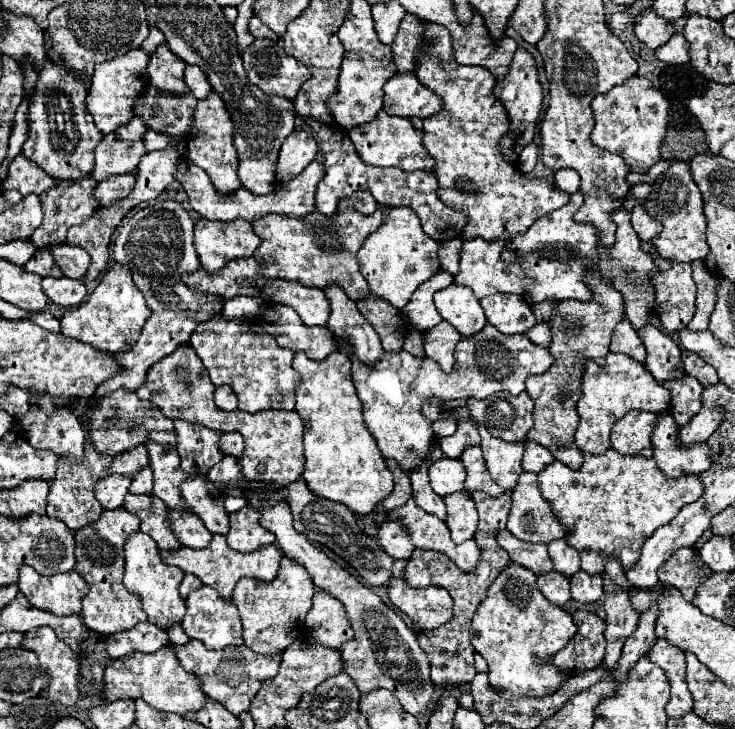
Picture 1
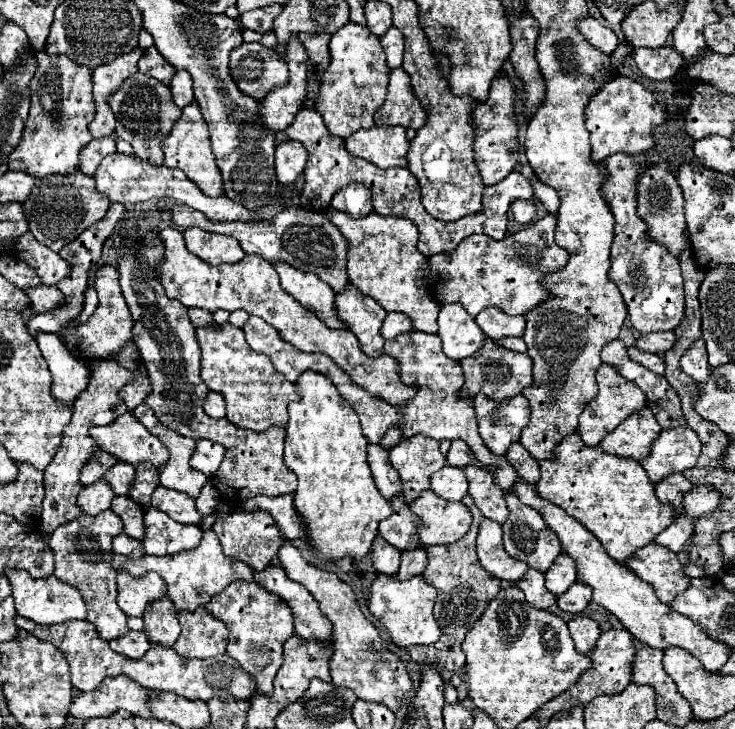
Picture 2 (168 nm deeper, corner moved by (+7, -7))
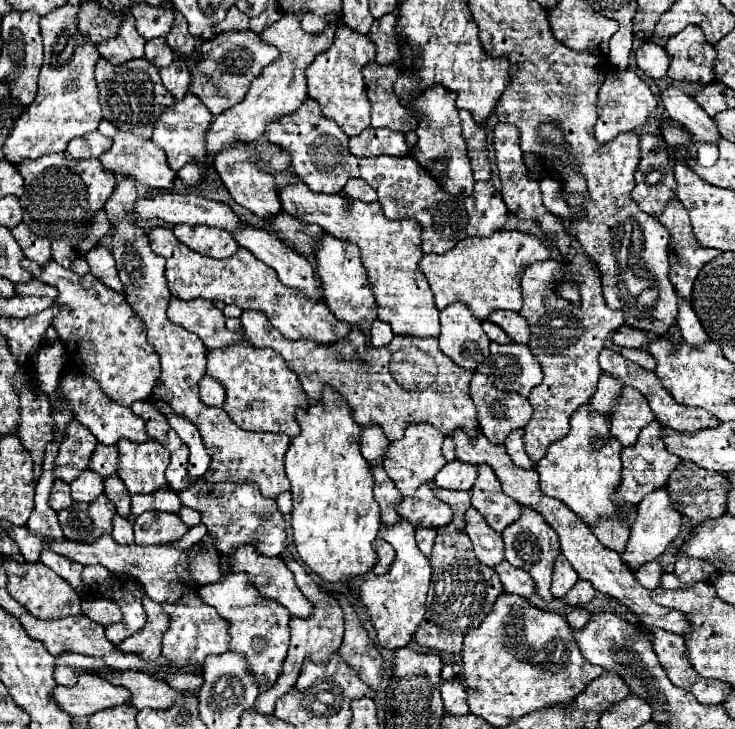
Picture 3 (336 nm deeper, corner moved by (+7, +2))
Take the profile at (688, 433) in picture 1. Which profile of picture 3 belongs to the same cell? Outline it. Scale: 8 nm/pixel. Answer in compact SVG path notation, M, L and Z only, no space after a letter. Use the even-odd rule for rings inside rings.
M657 420L651 422L649 426L645 426L639 434L639 440L629 446L629 448L623 448L621 452L621 462L623 462L623 480L621 480L621 486L617 488L617 494L615 494L615 502L619 508L627 506L627 504L639 504L639 500L643 500L643 496L655 488L661 488L667 484L667 478L669 474L681 464L681 458L671 454L663 442L663 430L665 430L665 424L659 424Z

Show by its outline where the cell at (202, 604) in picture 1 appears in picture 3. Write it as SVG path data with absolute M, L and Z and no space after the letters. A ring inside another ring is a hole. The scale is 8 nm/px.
M189 592L179 600L179 604L163 604L165 612L171 616L171 626L163 636L163 656L177 666L203 664L209 654L223 654L229 650L229 624L223 620L215 608L207 606L197 592Z

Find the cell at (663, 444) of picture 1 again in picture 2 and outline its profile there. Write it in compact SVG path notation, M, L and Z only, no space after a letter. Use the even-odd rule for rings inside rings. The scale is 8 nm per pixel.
M675 473L655 485L655 497L661 503L673 505L675 517L679 517L679 513L683 513L683 495L689 493L691 489L693 489L693 485L681 473Z

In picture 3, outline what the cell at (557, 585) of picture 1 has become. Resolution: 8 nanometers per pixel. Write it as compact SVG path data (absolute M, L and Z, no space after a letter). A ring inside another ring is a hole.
M507 560L503 564L499 564L499 566L495 566L495 572L499 574L505 592L519 594L519 596L527 598L527 596L535 594L535 590L537 590L533 578L525 570L511 566Z

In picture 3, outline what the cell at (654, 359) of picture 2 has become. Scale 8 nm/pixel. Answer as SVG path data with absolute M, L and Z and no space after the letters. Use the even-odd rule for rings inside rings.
M621 348L619 352L621 352L627 360L631 360L631 362L635 362L635 364L647 368L647 370L655 370L655 368L657 368L655 356L651 356L645 348Z

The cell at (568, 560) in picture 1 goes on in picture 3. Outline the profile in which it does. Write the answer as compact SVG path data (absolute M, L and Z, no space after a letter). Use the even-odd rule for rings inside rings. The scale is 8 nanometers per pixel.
M559 556L555 560L555 568L553 568L553 582L551 582L551 594L555 598L563 598L565 592L579 580L577 572L573 570L573 566L567 562L565 556Z

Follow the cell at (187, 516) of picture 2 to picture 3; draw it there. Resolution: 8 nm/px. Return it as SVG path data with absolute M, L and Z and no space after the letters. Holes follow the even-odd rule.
M159 488L151 494L143 494L143 496L133 496L131 500L131 512L133 518L137 518L139 514L147 512L147 510L159 510L159 512L179 512L183 508L181 498L175 490L171 488Z

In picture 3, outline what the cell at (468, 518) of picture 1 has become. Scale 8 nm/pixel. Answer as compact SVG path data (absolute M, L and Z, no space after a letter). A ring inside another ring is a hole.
M429 484L417 488L415 496L405 498L397 514L413 524L413 528L443 528L453 520L453 508L435 496Z

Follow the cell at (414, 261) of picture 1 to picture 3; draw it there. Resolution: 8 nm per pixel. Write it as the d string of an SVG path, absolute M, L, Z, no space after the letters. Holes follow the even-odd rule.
M301 180L289 182L279 200L285 212L299 216L301 220L319 224L327 234L339 240L349 240L361 250L361 264L367 270L373 296L379 306L379 320L391 324L395 334L409 336L439 336L439 310L435 308L433 292L419 268L423 256L421 250L421 226L417 220L389 220L383 216L379 202L351 200L341 194L315 194Z

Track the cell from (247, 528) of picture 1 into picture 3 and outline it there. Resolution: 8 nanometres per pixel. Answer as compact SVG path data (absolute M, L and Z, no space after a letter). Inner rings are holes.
M199 478L195 488L187 488L179 492L179 498L185 506L201 512L201 522L209 532L215 532L219 550L223 554L233 554L239 546L251 544L263 556L279 556L285 550L287 532L285 520L277 510L273 498L263 498L253 484L235 484L235 482L220 482L213 484Z

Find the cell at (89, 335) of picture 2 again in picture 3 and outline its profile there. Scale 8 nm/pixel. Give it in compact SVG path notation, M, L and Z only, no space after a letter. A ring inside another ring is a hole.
M95 246L85 254L87 264L91 266L91 274L95 278L99 278L99 282L103 282L105 286L109 286L111 290L123 294L123 284L117 276L117 268L115 268L115 260L113 254L103 248L103 246Z

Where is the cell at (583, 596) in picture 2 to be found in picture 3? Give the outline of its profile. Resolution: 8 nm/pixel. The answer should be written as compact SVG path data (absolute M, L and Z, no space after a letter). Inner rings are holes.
M577 580L577 584L563 596L569 606L583 606L595 596L595 588L587 580Z

